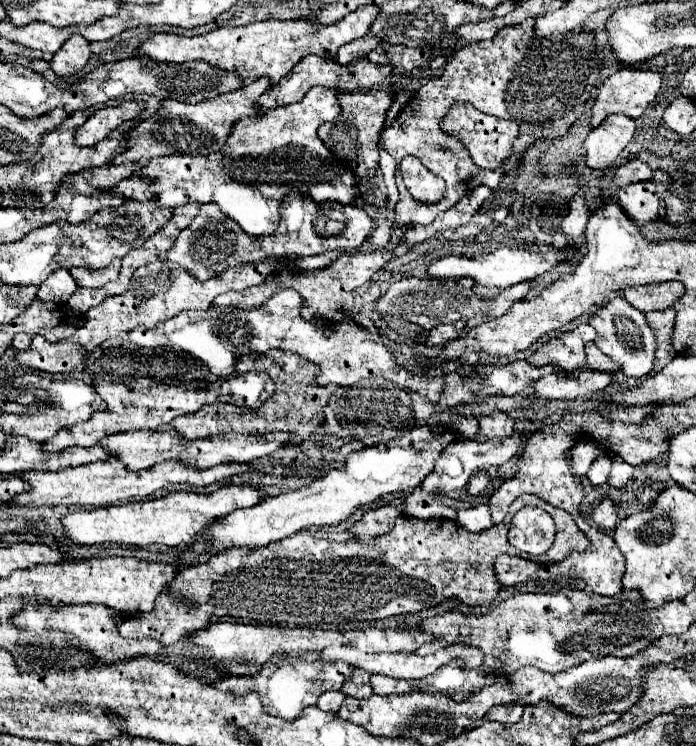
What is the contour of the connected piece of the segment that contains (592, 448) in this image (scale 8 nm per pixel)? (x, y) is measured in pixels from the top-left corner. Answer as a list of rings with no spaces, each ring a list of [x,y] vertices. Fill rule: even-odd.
[[[580,442],[570,450],[572,460],[572,472],[576,476],[586,476],[592,460],[596,460],[602,454],[602,450],[594,442]]]

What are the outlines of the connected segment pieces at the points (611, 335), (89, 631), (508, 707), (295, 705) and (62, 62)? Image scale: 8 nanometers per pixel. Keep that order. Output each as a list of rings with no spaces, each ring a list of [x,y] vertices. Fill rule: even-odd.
[[[622,296],[612,298],[604,306],[600,306],[588,320],[588,324],[598,332],[594,344],[620,366],[624,376],[644,376],[652,370],[654,364],[654,350],[656,350],[656,336],[652,334],[644,314],[628,304]]]
[[[30,604],[26,606],[20,614],[14,614],[12,616],[12,624],[20,630],[26,630],[26,632],[32,632],[34,636],[46,636],[48,632],[64,632],[72,638],[78,638],[78,642],[82,642],[88,650],[94,652],[94,656],[98,656],[100,660],[104,662],[118,662],[118,660],[124,660],[124,658],[136,658],[136,656],[160,656],[166,646],[158,640],[152,640],[152,638],[138,638],[138,640],[132,640],[132,638],[122,638],[120,632],[118,632],[118,626],[122,624],[122,618],[116,610],[108,608],[108,606],[100,606],[100,604],[84,604],[84,605],[57,605],[52,604]]]
[[[512,702],[512,704],[498,704],[492,706],[488,712],[488,720],[496,720],[502,724],[514,724],[520,720],[524,706],[520,702]]]
[[[284,658],[278,666],[266,664],[262,672],[256,676],[232,676],[232,678],[222,678],[216,682],[220,690],[232,690],[234,694],[246,694],[246,692],[258,692],[264,712],[272,716],[280,716],[284,720],[294,720],[300,716],[300,710],[304,706],[316,704],[318,696],[326,690],[340,690],[342,684],[352,678],[354,666],[346,662],[334,662],[334,664],[324,664],[324,662],[304,662],[300,658]]]
[[[74,34],[72,38],[68,38],[62,44],[62,48],[54,54],[50,64],[58,76],[70,76],[70,74],[76,74],[78,70],[82,70],[90,56],[92,56],[90,44],[84,40],[84,36]]]

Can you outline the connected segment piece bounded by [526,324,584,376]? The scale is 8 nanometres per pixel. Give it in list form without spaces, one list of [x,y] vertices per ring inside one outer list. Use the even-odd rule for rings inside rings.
[[[578,324],[574,330],[556,334],[556,336],[550,338],[548,342],[540,344],[526,360],[528,360],[530,364],[536,364],[536,366],[544,366],[544,364],[560,366],[562,372],[556,372],[558,376],[568,376],[568,374],[580,370],[580,368],[584,366],[584,324]]]

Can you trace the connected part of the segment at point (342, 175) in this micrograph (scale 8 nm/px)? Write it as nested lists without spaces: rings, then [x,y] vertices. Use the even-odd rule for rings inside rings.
[[[316,86],[296,104],[268,110],[258,118],[240,118],[240,122],[236,120],[232,124],[222,150],[208,156],[176,154],[152,158],[138,174],[118,182],[112,192],[128,200],[154,200],[164,208],[216,202],[250,238],[274,234],[280,204],[292,192],[308,194],[314,202],[330,200],[354,206],[360,198],[358,176],[316,134],[324,120],[334,120],[340,114],[336,102],[338,92]]]

